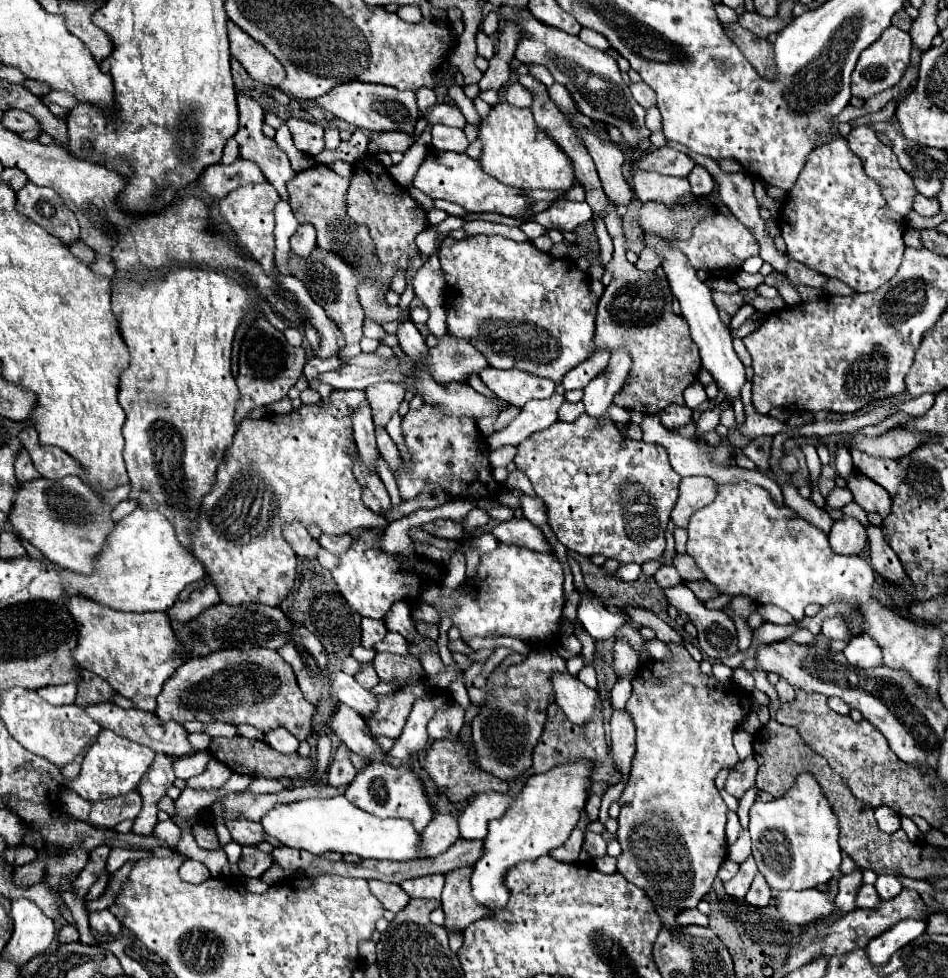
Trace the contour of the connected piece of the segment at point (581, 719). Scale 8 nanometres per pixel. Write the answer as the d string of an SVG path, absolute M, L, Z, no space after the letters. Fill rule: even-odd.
M553 673L551 683L555 703L565 711L569 721L577 725L587 723L591 719L595 703L599 701L599 693L569 673Z

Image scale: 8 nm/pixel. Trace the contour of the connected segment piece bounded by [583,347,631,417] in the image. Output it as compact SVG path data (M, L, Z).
M619 347L615 351L611 351L611 359L607 365L607 371L597 375L583 391L583 403L585 403L585 411L593 417L601 417L607 407L613 403L613 395L617 391L621 391L625 377L629 373L631 367L631 357L627 353L625 347Z

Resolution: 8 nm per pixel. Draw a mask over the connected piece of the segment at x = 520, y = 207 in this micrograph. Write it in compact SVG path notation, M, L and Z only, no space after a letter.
M431 149L427 153L427 157L423 159L423 163L419 165L419 169L413 177L413 185L419 191L423 191L425 195L429 195L431 199L451 197L447 201L457 203L457 205L461 205L461 207L465 207L467 211L473 211L473 213L493 211L493 213L525 219L527 211L529 211L529 201L521 195L521 191L517 187L509 187L509 185L499 183L495 177L487 175L479 167L479 161L471 159L465 153L445 153L445 151Z

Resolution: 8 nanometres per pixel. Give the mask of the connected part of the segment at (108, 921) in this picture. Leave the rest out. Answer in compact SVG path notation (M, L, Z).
M97 911L89 915L89 925L93 931L97 933L109 933L109 935L117 935L121 931L121 923L117 921L117 917L111 911Z

